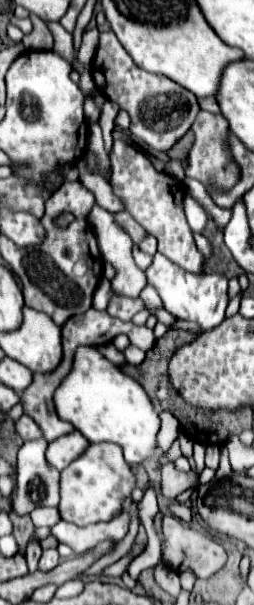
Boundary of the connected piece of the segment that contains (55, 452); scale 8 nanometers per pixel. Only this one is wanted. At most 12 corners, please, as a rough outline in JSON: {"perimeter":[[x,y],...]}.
{"perimeter":[[74,430],[48,444],[46,460],[64,470],[88,440]]}

